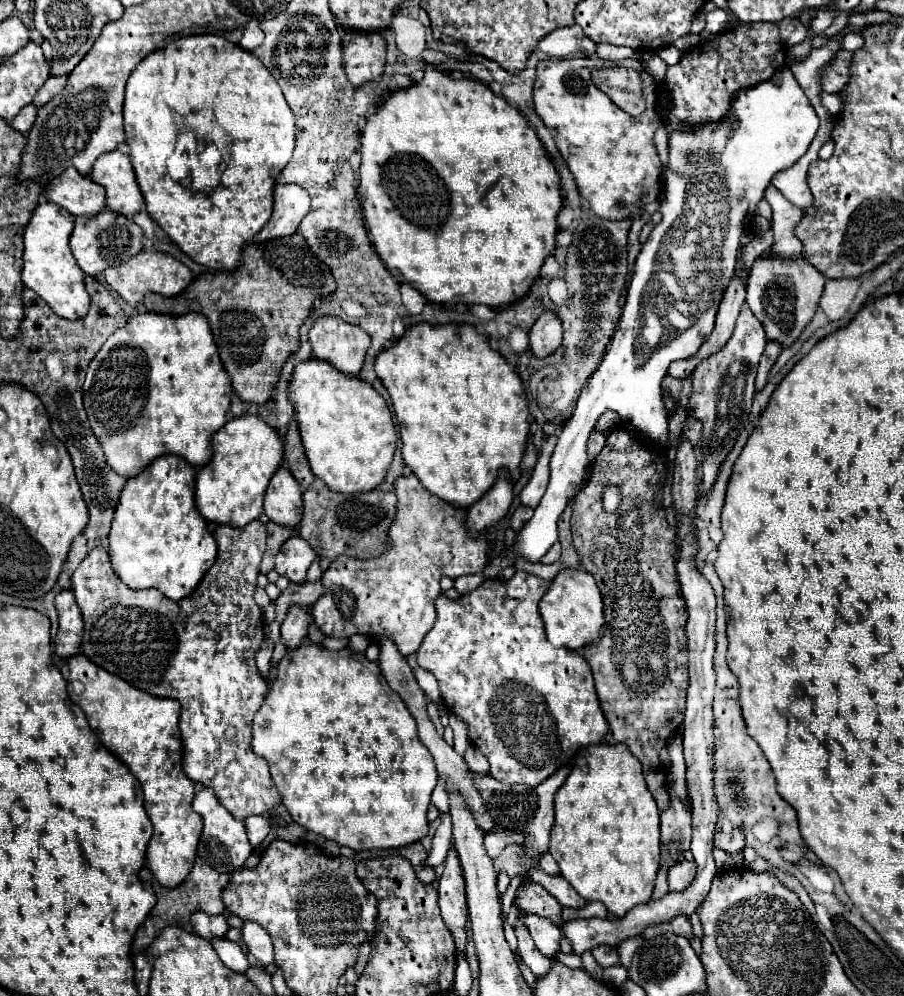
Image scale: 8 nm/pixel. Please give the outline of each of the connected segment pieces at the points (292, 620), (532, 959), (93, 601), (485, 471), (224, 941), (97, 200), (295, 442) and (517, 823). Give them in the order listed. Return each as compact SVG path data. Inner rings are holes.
M290 606L286 620L282 622L282 642L288 646L288 650L296 648L302 638L308 634L308 626L312 624L312 612L310 606Z
M522 910L518 912L518 920L516 920L516 928L514 928L514 930L516 930L516 936L518 936L520 958L524 960L524 964L532 970L532 974L534 974L536 978L542 978L542 976L548 974L552 960L546 958L546 956L534 946L534 942L530 940L530 934L528 934L528 930L526 930L526 926L520 922L520 916L524 916Z
M260 520L244 528L218 526L214 532L218 558L206 572L192 596L172 602L160 590L130 590L112 570L110 556L104 548L94 548L72 574L72 592L84 618L82 654L106 672L126 680L128 684L152 696L174 698L182 704L180 732L184 742L184 772L186 776L214 790L220 804L236 818L246 820L254 814L272 812L280 802L280 794L268 774L268 762L252 752L252 718L266 698L268 684L260 676L254 656L264 642L264 622L258 604L254 602L256 578L260 560L266 550L266 526Z
M416 324L378 354L374 368L392 398L400 426L402 458L428 492L452 506L470 508L494 486L502 468L512 482L520 478L520 462L530 436L528 398L516 368L490 348L488 340L474 326Z
M214 938L214 940L210 940L210 944L214 946L214 950L218 952L218 956L222 958L222 962L226 966L230 966L242 974L250 968L250 962L248 962L248 958L242 952L242 946L238 942L232 942L228 938Z
M66 168L46 188L48 202L66 208L72 216L94 216L106 210L106 192L102 186L78 174L76 168Z
M292 420L284 438L284 462L286 468L292 472L292 476L300 482L300 486L306 490L306 486L310 486L310 482L314 482L314 474L308 466L308 458L302 450L302 438L298 436L298 422Z
M566 764L562 768L558 768L546 782L538 784L536 788L526 788L526 786L508 786L502 782L496 782L492 776L482 776L482 774L474 774L474 782L476 788L480 792L480 796L486 802L486 808L490 812L490 816L496 820L496 824L504 830L512 830L512 832L522 832L526 836L526 844L522 846L524 856L528 860L538 860L546 850L548 850L548 842L550 842L550 828L554 824L554 794L556 790L566 782L568 774L570 774L572 764Z

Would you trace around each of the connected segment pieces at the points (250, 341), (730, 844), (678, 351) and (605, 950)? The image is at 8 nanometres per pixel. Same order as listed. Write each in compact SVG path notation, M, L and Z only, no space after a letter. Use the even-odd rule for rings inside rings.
M298 232L262 244L248 244L244 256L246 262L238 270L206 272L174 298L146 294L144 308L148 312L174 316L188 312L204 314L236 394L244 402L266 404L280 380L284 362L300 348L298 330L310 316L314 300L334 294L336 282L330 268L310 252L310 246L306 246L306 240Z
M734 828L732 832L716 832L714 834L714 846L734 854L740 852L746 844L744 844L744 832L742 828Z
M780 68L770 80L740 90L732 100L730 116L724 118L722 122L696 126L694 132L674 130L670 134L668 140L670 162L668 168L664 170L664 198L660 202L662 206L660 212L664 218L660 224L654 226L654 230L650 232L646 244L642 244L642 250L636 258L626 304L622 308L622 316L616 334L612 338L612 344L606 352L606 358L592 374L592 378L586 382L572 418L558 436L558 444L550 460L548 490L540 500L538 508L534 510L532 520L526 522L524 528L518 532L516 544L510 548L508 554L516 554L530 562L538 562L558 540L556 522L566 504L578 494L588 474L590 460L586 456L586 440L594 430L594 424L606 410L618 412L624 422L630 422L632 428L644 434L646 438L663 444L662 446L666 444L669 419L662 399L662 386L660 386L662 378L670 362L692 358L700 350L702 342L706 342L706 338L714 330L718 304L722 300L726 286L730 284L730 278L734 276L742 230L754 216L756 206L762 200L764 190L770 186L772 176L780 170L790 168L806 154L808 146L816 136L816 130L818 130L818 116L812 104L808 102L804 90L794 80L794 74L788 68Z
M594 946L590 952L592 952L594 960L596 960L602 968L608 968L608 966L618 964L618 952L616 952L614 946Z

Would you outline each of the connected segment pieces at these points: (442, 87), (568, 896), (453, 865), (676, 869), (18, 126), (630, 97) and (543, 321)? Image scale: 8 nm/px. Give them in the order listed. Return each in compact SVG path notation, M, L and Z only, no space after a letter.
M428 66L424 78L406 90L394 90L386 102L378 108L374 116L366 120L362 130L362 166L360 166L360 186L358 196L364 208L366 228L370 230L370 240L386 262L390 274L402 282L408 282L412 288L422 292L426 300L438 304L486 304L490 308L504 308L518 300L522 300L534 280L540 276L540 268L548 256L552 256L556 248L558 234L558 212L562 210L562 192L560 192L560 176L554 164L548 160L542 142L536 132L528 126L526 118L512 108L504 98L498 98L486 84L472 78L452 78Z
M532 868L526 874L532 882L542 884L562 906L572 906L572 908L582 908L586 900L562 878L562 876L550 876L542 868Z
M454 848L448 852L446 858L446 868L442 878L438 880L438 892L440 892L440 914L450 930L456 952L466 954L466 922L468 922L468 910L466 910L466 894L464 894L464 876L460 868L460 860L454 852Z
M682 860L668 870L668 886L670 886L670 890L682 892L690 886L694 876L696 876L696 864L688 862L688 860Z
M26 106L26 108L22 108L20 110L20 114L10 122L10 126L14 128L14 130L18 130L20 134L26 134L28 130L30 130L30 126L34 124L34 120L36 120L36 106Z
M610 68L596 70L592 74L592 82L608 94L610 100L616 102L630 116L638 116L645 110L642 95L642 80L637 71L628 68Z
M544 312L528 332L528 338L530 338L528 348L532 350L532 354L536 358L546 358L554 354L554 350L558 350L562 342L562 322L558 320L556 314Z

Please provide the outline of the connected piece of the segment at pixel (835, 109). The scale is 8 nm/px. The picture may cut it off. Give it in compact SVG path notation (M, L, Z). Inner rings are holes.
M822 94L822 104L826 106L826 110L830 114L842 112L842 98L840 98L840 94Z

